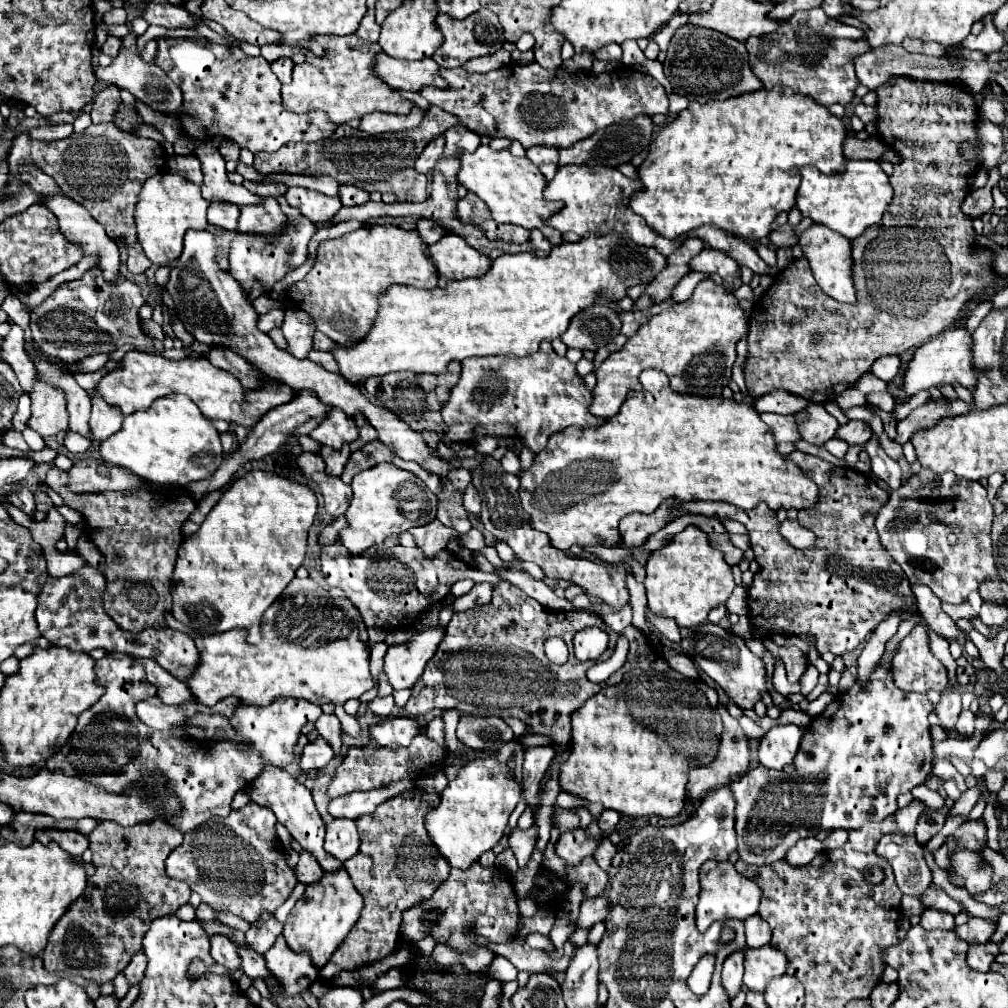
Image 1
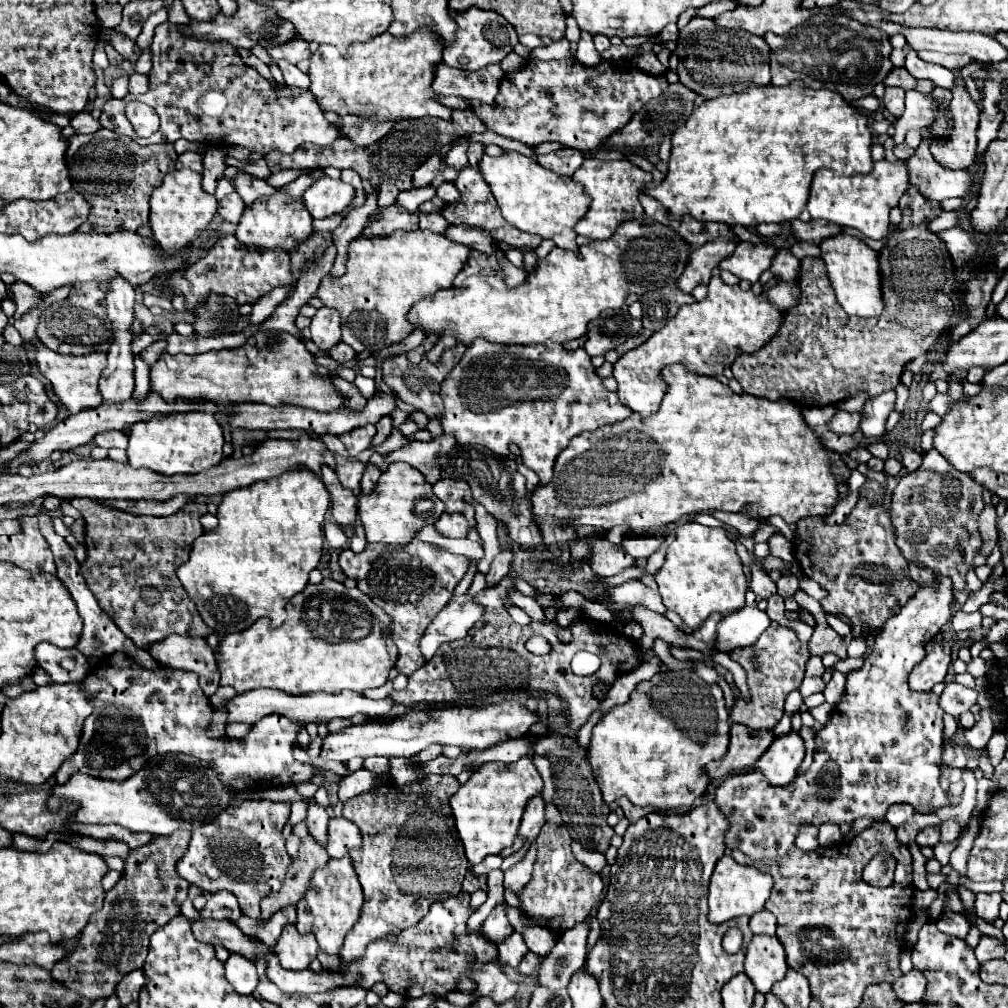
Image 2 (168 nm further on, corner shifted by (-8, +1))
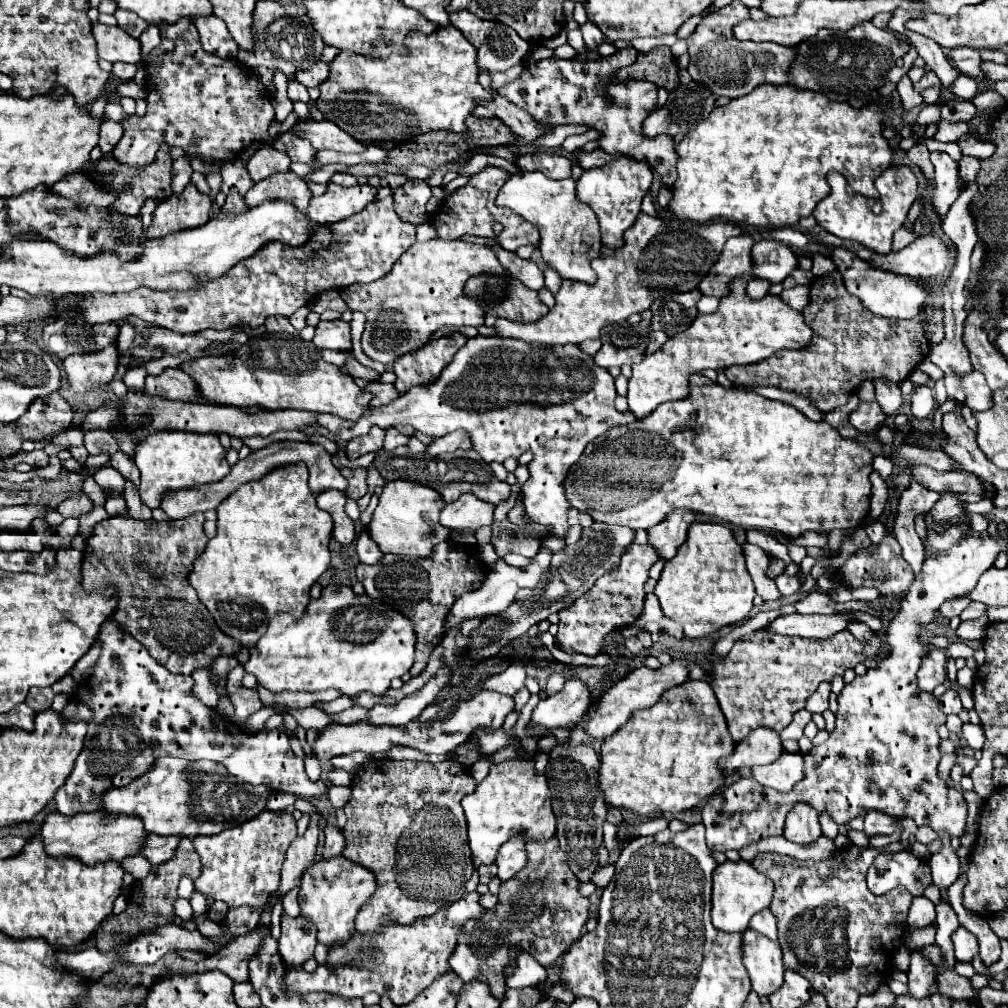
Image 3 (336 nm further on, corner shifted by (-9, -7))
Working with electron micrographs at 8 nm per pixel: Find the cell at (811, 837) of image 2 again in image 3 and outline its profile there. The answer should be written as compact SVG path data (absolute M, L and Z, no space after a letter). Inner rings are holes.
M798 802L786 816L786 826L784 826L786 840L806 846L812 844L820 834L822 832L818 824L818 812L812 806Z

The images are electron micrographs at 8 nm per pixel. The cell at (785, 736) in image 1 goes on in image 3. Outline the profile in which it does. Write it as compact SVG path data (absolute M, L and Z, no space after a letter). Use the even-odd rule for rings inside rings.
M784 752L778 762L770 766L752 766L752 768L740 768L740 776L754 778L762 786L770 786L778 792L790 792L796 782L804 778L804 758L800 754Z

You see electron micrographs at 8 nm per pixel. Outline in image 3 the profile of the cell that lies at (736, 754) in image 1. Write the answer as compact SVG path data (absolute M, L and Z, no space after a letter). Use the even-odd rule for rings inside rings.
M758 728L736 744L732 756L724 760L724 768L728 774L732 774L740 766L772 764L780 758L780 754L782 754L782 742L778 732L768 728Z

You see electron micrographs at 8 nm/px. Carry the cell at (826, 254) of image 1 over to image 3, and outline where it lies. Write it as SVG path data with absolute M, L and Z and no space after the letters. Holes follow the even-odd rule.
M846 248L832 250L832 260L836 262L838 272L844 278L846 290L850 290L850 294L856 294L862 300L864 308L868 308L870 312L874 312L878 316L888 316L888 318L916 318L920 314L920 310L926 306L928 292L922 286L922 282L916 280L916 278L878 270L878 268L870 266L868 262L860 260L854 252L850 252Z

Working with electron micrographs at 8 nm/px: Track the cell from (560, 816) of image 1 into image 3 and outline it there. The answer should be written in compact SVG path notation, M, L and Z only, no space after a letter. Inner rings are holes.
M558 838L528 842L526 856L526 866L500 886L496 908L486 910L480 918L464 922L454 954L450 956L450 968L464 982L470 982L472 978L486 982L498 1000L502 1000L502 994L506 992L504 968L516 960L516 948L534 958L544 958L544 966L554 964L562 956L562 950L582 936L582 926L588 920L590 900L580 896L580 882L568 868Z

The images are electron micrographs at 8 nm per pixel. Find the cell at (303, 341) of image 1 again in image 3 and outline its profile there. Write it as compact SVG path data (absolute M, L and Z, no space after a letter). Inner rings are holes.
M344 320L320 322L320 324L316 326L314 344L316 344L318 348L328 348L328 350L344 350L344 352L348 352L348 350L352 348L350 322L344 322Z

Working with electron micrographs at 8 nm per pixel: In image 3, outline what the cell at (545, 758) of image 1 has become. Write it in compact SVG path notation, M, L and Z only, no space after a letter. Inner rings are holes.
M512 838L506 846L502 846L502 850L498 852L496 858L496 866L498 866L498 878L502 882L510 880L518 870L522 870L522 866L526 866L526 854L524 854L524 838Z

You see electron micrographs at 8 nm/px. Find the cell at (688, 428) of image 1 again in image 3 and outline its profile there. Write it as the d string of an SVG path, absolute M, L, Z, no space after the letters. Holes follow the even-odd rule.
M692 374L688 398L682 402L664 402L646 418L634 420L626 426L614 426L590 442L580 462L572 466L564 486L574 508L580 508L594 520L606 524L648 530L662 522L674 508L690 508L698 514L714 518L716 522L736 524L742 528L774 530L788 538L798 538L810 530L818 534L830 534L832 530L860 526L870 512L870 474L874 472L872 458L874 454L866 446L852 438L840 436L838 430L824 420L810 422L802 412L786 406L784 402L766 400L752 390L726 390L702 374ZM692 412L698 412L696 430L684 428L682 432L674 432L674 426L686 426ZM622 428L630 428L630 436L626 436ZM606 486L618 488L610 512Z

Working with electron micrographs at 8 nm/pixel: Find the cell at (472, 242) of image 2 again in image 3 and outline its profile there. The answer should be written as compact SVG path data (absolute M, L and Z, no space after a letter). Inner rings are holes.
M492 246L492 250L496 252L496 256L498 256L498 260L502 262L502 266L504 266L506 270L510 270L512 276L514 276L516 280L520 280L524 286L534 288L534 290L540 290L540 288L544 286L544 274L542 274L542 270L536 266L536 262L524 260L524 258L516 256L514 252L508 252L508 250L500 248L500 246Z

